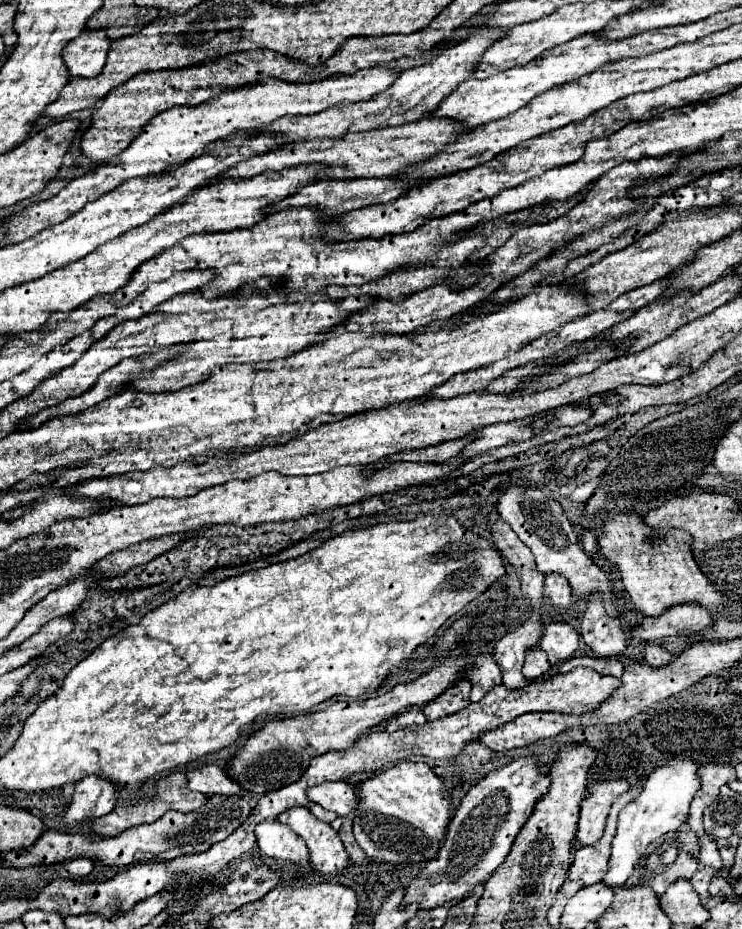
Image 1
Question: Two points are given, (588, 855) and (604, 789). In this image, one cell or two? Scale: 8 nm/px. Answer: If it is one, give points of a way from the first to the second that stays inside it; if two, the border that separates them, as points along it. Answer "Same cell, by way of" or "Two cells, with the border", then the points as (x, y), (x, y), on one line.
Two cells, with the border (580, 847), (596, 844), (601, 839), (613, 802), (622, 793), (627, 792), (627, 790), (629, 790), (630, 787)

